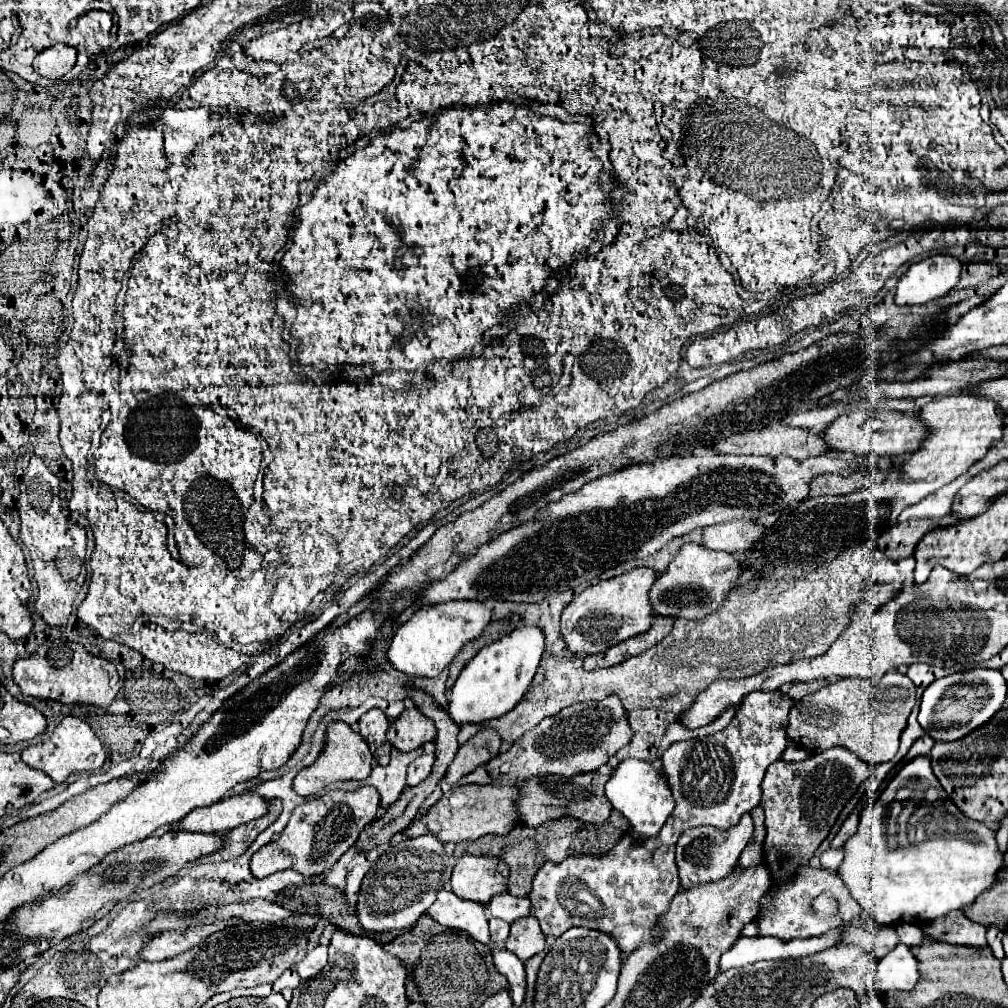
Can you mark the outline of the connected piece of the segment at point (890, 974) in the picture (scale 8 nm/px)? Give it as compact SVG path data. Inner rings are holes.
M898 944L890 954L886 954L878 964L876 988L886 990L910 990L918 980L918 960L912 956L910 948Z

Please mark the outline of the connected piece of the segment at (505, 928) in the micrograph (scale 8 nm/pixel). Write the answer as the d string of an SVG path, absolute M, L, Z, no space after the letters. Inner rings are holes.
M490 918L490 936L492 936L492 942L502 946L504 940L508 938L508 932L510 932L510 924L508 922L498 920L498 918Z

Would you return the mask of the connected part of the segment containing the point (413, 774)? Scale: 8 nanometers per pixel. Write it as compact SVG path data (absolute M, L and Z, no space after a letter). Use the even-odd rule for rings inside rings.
M424 752L420 758L416 758L408 768L408 786L420 784L430 774L430 770L434 766L434 760L436 760L434 752L430 752L430 754Z

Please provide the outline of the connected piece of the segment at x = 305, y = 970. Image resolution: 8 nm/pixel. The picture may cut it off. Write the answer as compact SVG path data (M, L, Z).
M316 946L314 950L310 950L310 952L298 962L296 970L298 970L298 974L300 974L302 980L308 980L308 978L316 976L316 974L324 968L326 958L328 958L326 950L328 950L328 946Z

